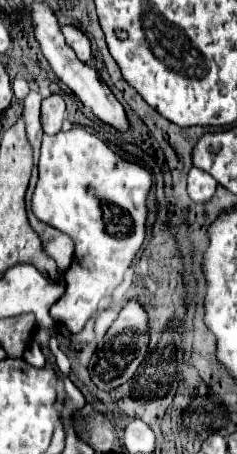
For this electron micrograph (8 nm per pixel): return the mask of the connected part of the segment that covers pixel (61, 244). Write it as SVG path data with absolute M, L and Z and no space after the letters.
M27 189L27 215L29 215L29 223L31 227L39 233L41 241L43 241L43 247L47 247L47 253L55 259L57 267L64 272L67 267L71 267L71 259L73 259L73 241L71 237L65 237L63 231L39 221L35 217L35 213L31 211L31 189Z

